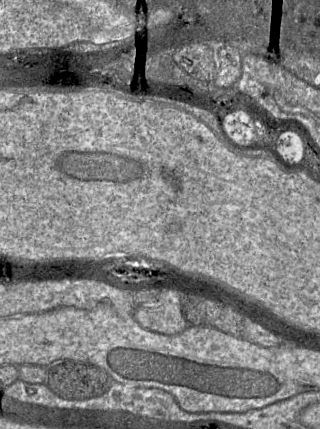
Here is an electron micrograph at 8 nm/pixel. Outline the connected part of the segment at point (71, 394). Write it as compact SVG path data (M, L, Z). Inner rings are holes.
M60 359L54 361L48 366L42 366L46 368L47 378L45 385L51 389L56 395L63 399L69 400L84 400L104 394L115 381L113 377L102 367L92 364L85 364L79 361L73 361L70 359Z

